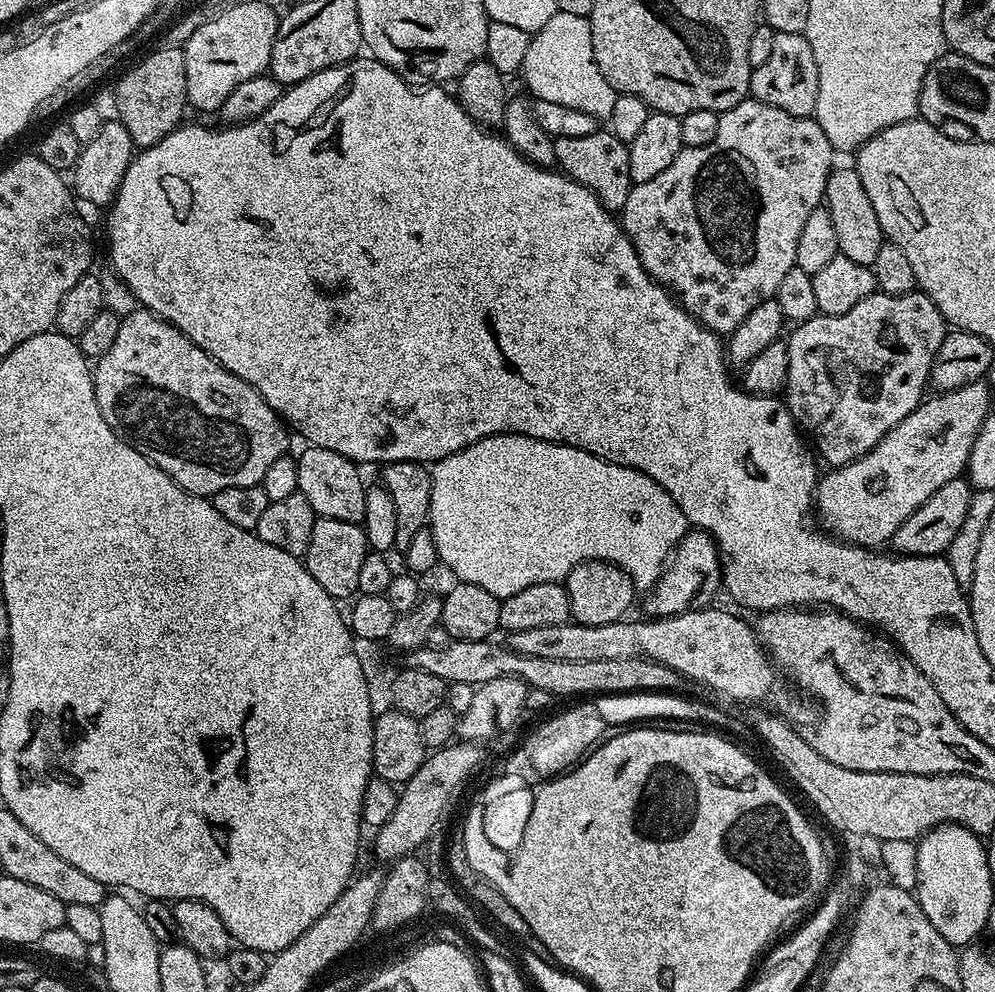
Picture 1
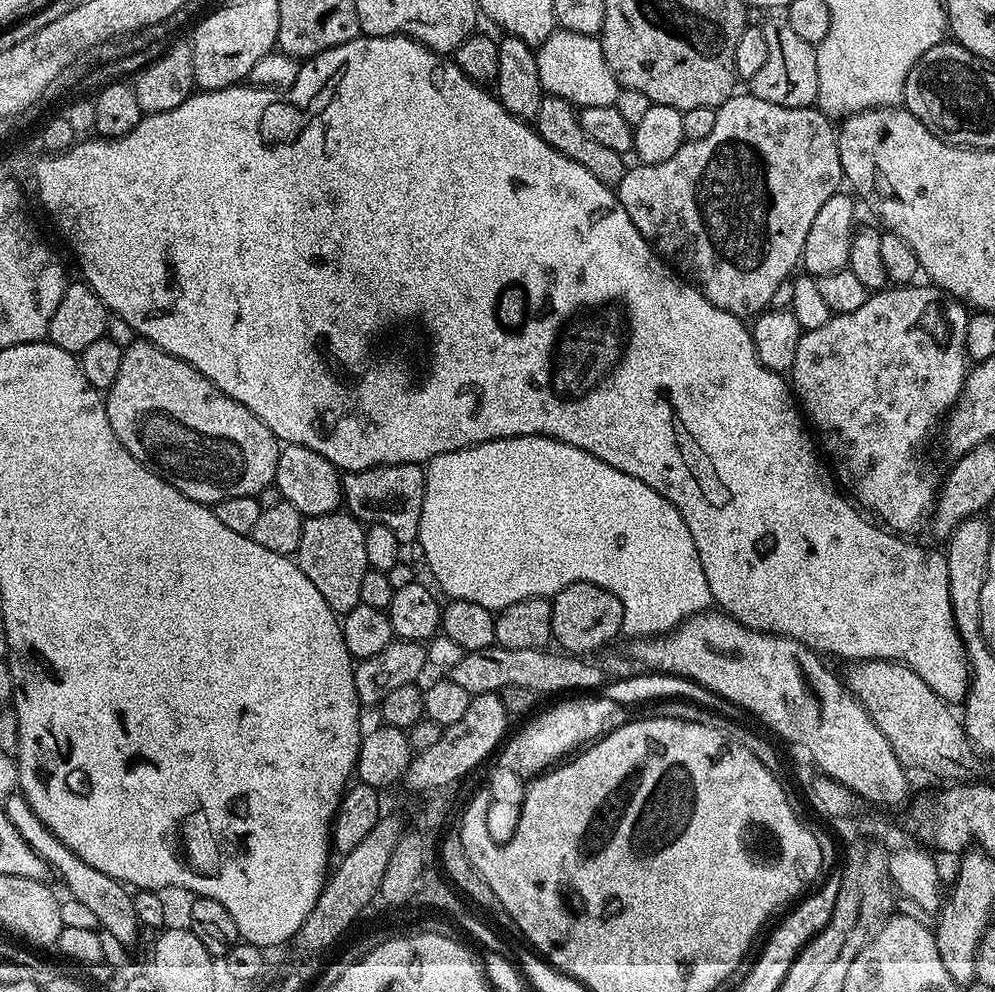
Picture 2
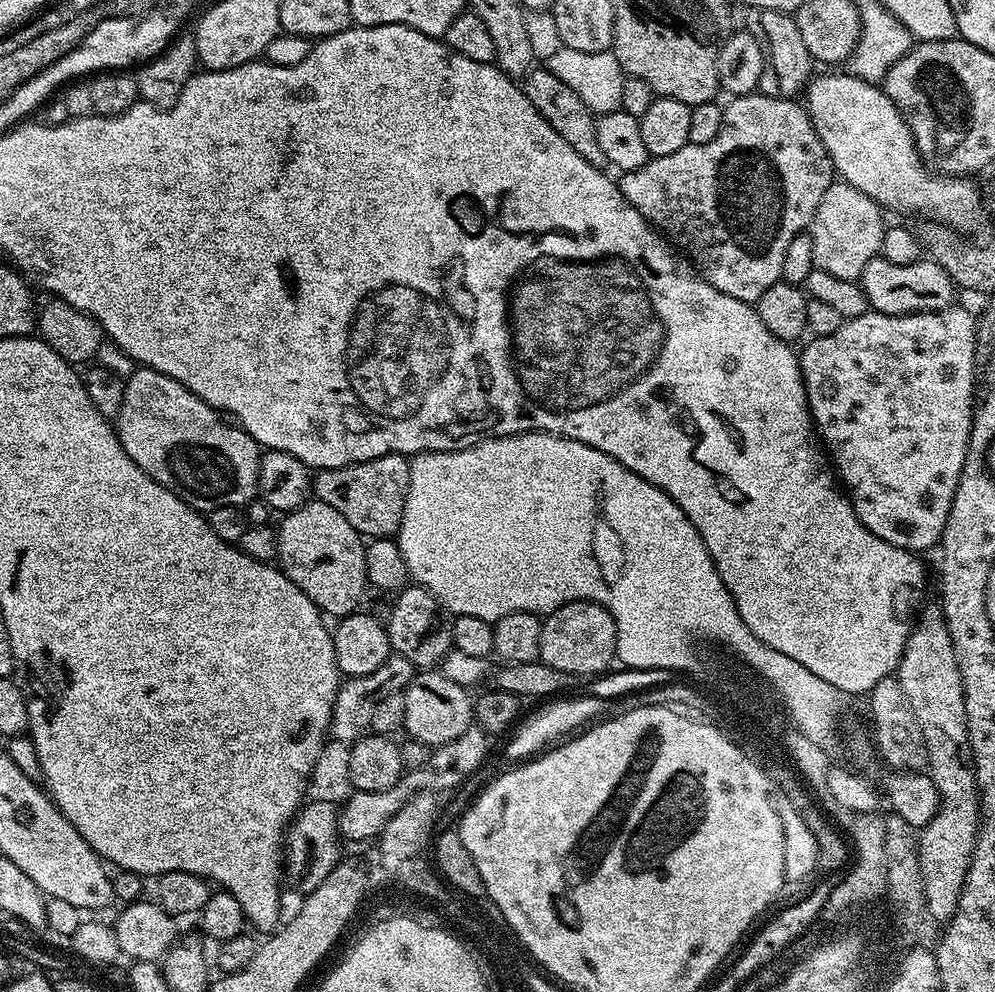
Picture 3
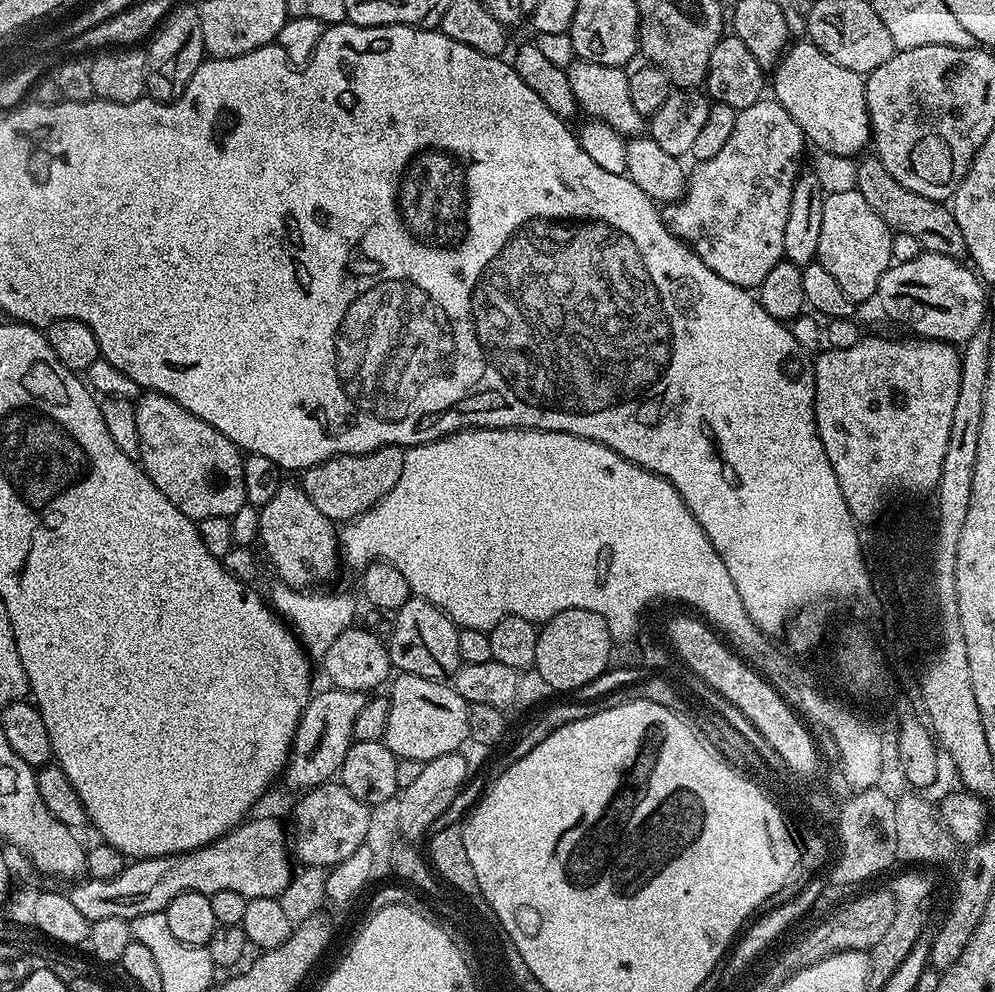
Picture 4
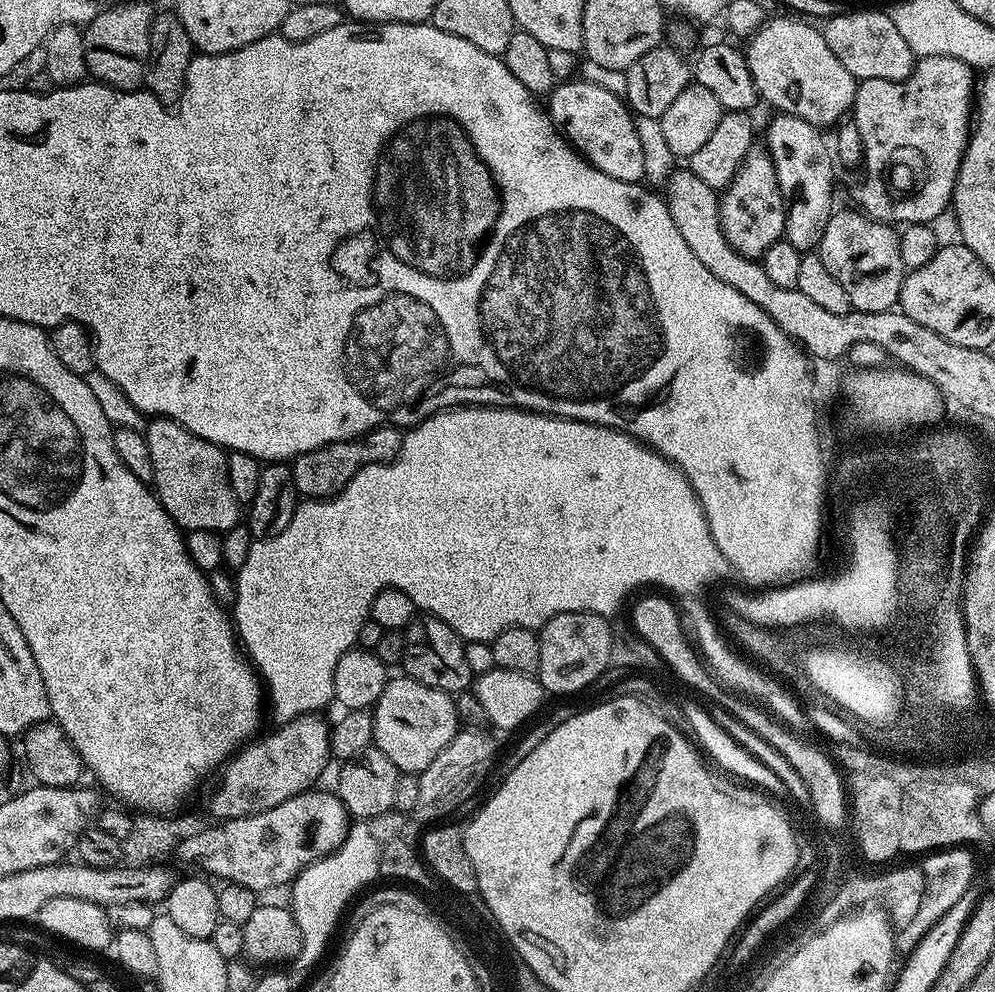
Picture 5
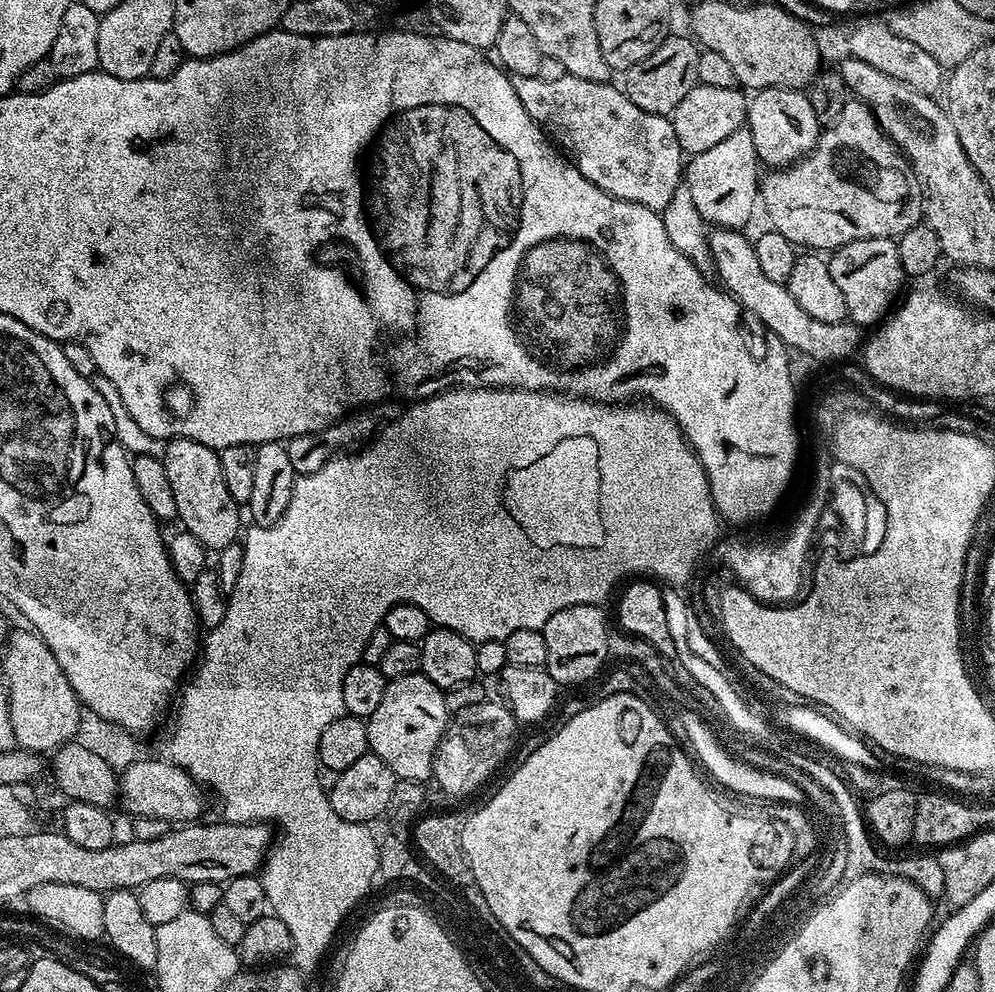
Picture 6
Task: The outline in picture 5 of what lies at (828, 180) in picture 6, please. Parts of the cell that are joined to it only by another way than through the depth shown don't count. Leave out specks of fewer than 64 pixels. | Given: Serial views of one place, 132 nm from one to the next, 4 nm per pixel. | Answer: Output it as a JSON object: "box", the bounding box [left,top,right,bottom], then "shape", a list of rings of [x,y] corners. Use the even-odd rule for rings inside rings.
{"box":[850,57,974,226],"shape":[[[919,57],[913,63],[912,73],[904,80],[859,81],[850,116],[860,135],[862,164],[864,160],[864,181],[856,192],[855,207],[881,224],[903,226],[936,222],[952,203],[956,172],[968,144],[970,121],[974,116],[974,69],[956,58]]]}

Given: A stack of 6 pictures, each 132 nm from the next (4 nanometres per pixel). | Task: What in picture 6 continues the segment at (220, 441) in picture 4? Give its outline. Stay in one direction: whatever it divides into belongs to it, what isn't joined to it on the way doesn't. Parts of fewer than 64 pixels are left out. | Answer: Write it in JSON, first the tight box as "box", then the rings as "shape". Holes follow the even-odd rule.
{"box":[162,438,242,550],"shape":[[[177,438],[163,445],[162,459],[166,482],[170,484],[174,496],[176,520],[184,523],[181,524],[183,531],[194,534],[194,538],[206,550],[219,550],[237,543],[242,532],[241,509],[232,501],[222,482],[222,466],[217,449],[203,448],[193,440]]]}

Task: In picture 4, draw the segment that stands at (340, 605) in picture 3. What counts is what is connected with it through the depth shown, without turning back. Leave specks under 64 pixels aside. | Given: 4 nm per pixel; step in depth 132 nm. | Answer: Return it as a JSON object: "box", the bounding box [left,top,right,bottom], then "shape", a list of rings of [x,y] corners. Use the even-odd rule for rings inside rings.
{"box":[258,482,342,590],"shape":[[[281,482],[274,498],[270,498],[270,502],[266,502],[260,509],[258,544],[259,547],[264,547],[263,555],[266,560],[268,555],[269,562],[276,567],[276,572],[280,575],[277,577],[293,590],[312,590],[323,585],[320,583],[330,579],[335,574],[336,567],[341,567],[342,564],[342,549],[338,539],[337,525],[330,518],[326,518],[326,514],[322,514],[322,510],[314,506],[314,502],[310,502],[310,498],[299,483]]]}

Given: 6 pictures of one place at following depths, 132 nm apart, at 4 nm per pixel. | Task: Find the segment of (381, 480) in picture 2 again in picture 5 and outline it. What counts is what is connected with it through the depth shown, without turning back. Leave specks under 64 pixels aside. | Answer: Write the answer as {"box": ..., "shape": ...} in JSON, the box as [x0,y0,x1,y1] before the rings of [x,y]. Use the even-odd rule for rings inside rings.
{"box":[291,426,404,498],"shape":[[[395,426],[373,428],[354,440],[343,440],[337,444],[327,444],[318,450],[301,452],[291,461],[292,477],[297,493],[304,498],[331,498],[341,492],[354,478],[357,470],[366,464],[389,464],[400,453],[404,432]]]}

